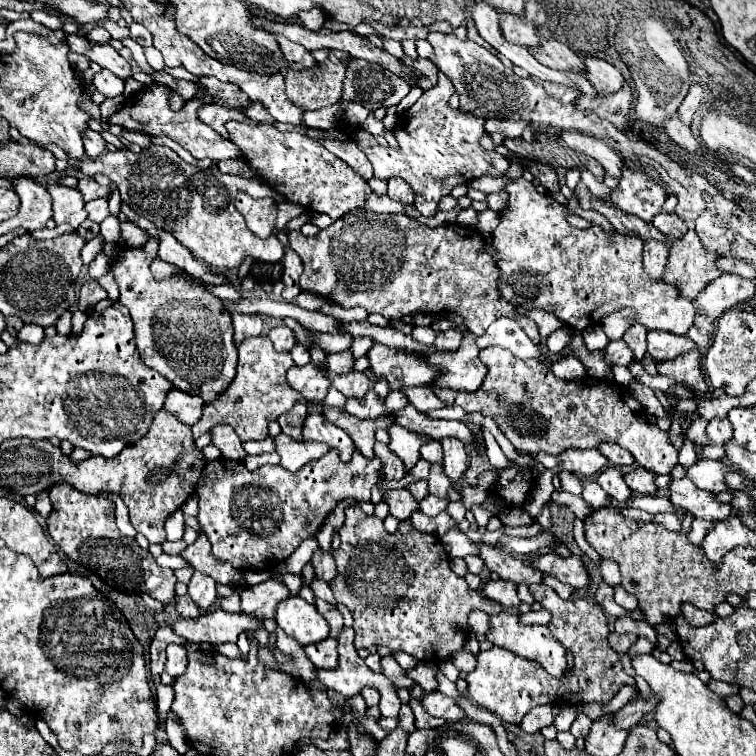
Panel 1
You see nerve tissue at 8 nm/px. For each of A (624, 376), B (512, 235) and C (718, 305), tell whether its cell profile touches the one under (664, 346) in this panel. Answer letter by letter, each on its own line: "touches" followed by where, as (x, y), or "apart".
A: apart
B: touches (666, 332)
C: apart

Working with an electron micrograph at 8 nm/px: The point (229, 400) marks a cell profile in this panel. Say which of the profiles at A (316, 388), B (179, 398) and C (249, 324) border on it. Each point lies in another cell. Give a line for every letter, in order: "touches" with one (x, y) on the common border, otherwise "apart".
A: touches (289, 385)
B: touches (200, 416)
C: touches (249, 337)

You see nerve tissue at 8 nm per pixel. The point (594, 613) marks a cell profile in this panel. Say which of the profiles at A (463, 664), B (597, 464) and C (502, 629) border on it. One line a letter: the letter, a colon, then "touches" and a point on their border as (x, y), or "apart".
A: touches (475, 666)
B: apart
C: touches (529, 660)

